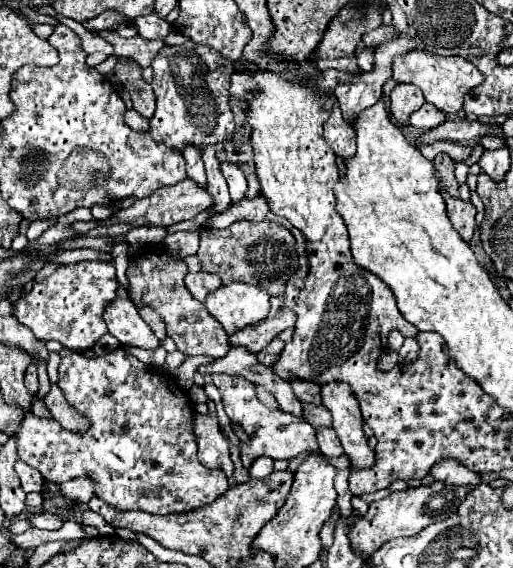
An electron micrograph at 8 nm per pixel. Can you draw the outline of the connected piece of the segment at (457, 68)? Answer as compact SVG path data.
M410 51L404 57L396 57L394 79L398 83L410 83L410 85L420 87L428 103L436 105L440 111L448 115L458 115L464 105L464 95L470 89L482 85L484 75L472 63L460 57L440 57L440 55L430 55L424 51Z

